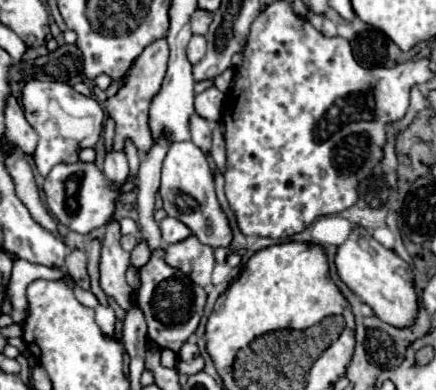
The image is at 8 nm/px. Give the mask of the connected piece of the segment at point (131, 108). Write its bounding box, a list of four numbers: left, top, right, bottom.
[104,39,168,155]

